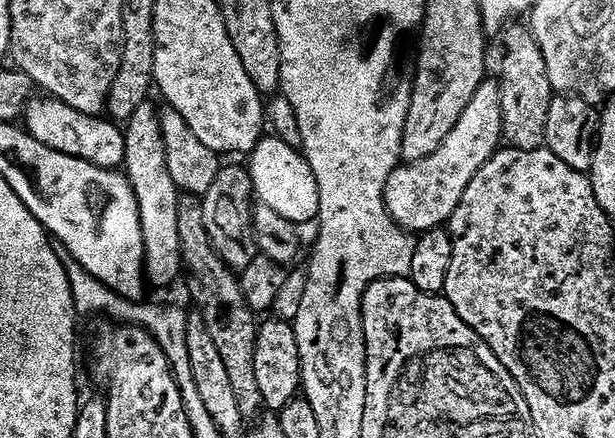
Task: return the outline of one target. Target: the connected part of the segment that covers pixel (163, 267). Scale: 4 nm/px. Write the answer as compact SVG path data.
M147 101L132 113L130 119L125 120L122 136L124 137L124 158L122 167L126 180L130 182L136 197L136 205L140 213L140 233L144 241L144 257L146 258L145 270L155 271L158 275L174 275L183 270L182 254L180 253L180 233L176 233L176 209L178 208L179 190L175 187L172 177L168 177L168 169L160 165L160 156L164 153L164 141L160 133L158 124L157 106L153 107L153 102Z

